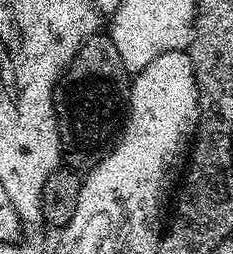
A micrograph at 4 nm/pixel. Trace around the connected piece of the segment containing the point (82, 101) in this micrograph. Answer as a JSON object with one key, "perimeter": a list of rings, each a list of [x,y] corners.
{"perimeter":[[[96,33],[83,42],[81,49],[71,59],[61,80],[62,86],[67,86],[71,94],[71,112],[60,114],[59,146],[61,159],[70,170],[76,173],[86,173],[98,165],[111,152],[117,142],[117,136],[125,122],[125,108],[129,103],[129,72],[121,65],[121,56],[117,54],[117,45],[113,45],[110,34]]]}

